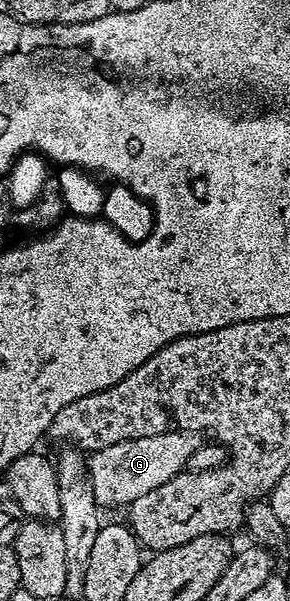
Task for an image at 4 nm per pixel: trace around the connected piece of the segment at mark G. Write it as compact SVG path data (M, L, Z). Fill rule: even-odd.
M169 428L162 433L132 438L93 451L86 460L86 476L99 507L130 506L163 482L179 476L188 466L190 454L198 450L201 437L195 432Z

